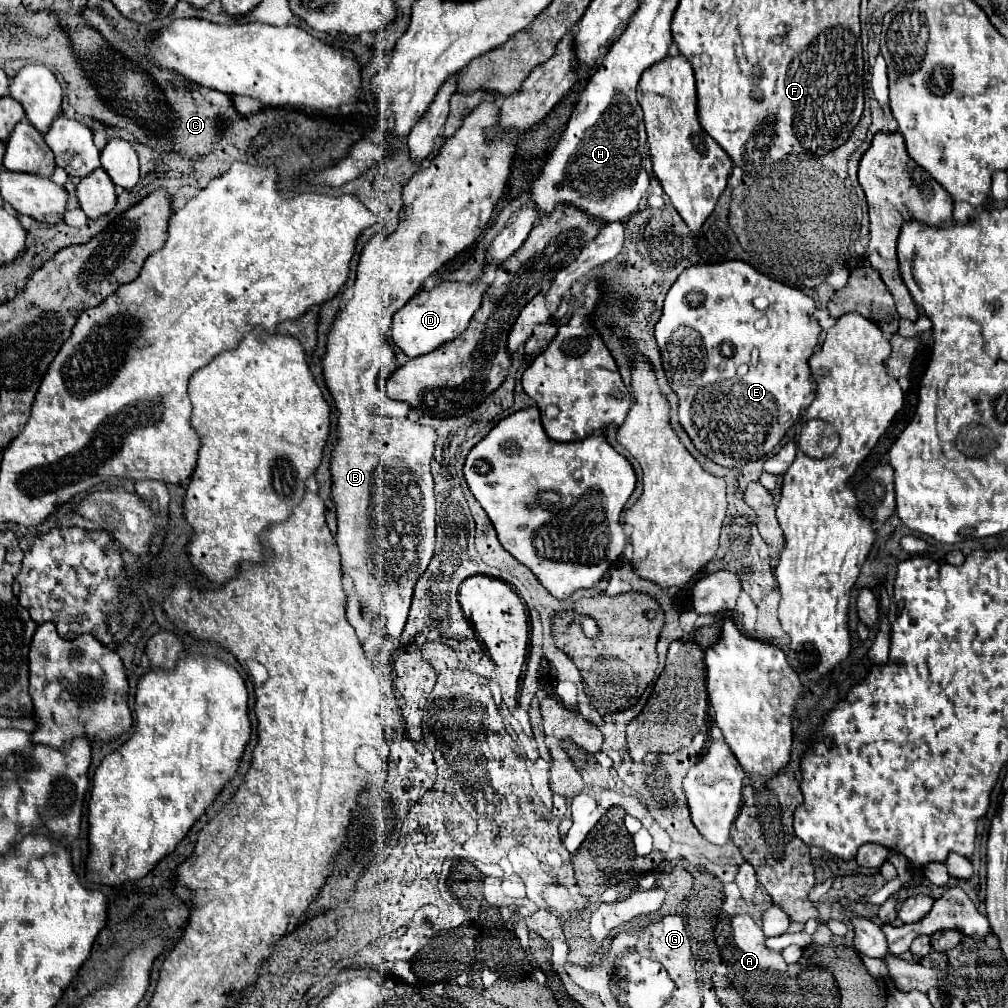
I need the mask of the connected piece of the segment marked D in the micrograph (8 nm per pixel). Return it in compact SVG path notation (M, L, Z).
M482 280L476 282L442 282L432 290L420 290L406 302L392 320L392 340L396 346L410 358L428 354L436 350L440 344L454 340L468 328L474 312L480 308L482 294L486 292L488 284Z

